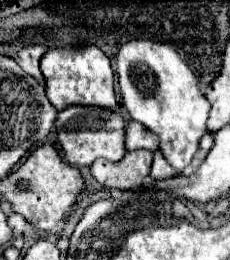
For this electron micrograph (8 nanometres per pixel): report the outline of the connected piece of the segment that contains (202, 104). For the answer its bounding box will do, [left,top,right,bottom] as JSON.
[116,39,210,173]

